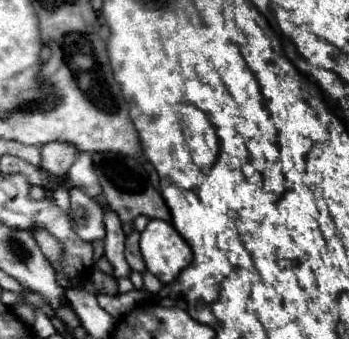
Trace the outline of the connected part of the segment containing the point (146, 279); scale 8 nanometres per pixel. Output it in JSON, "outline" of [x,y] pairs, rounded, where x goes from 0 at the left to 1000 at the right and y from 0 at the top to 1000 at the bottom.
{"outline":[[[427,799],[407,805],[410,811],[410,847],[438,867],[450,867],[464,855],[470,841],[456,829],[450,817],[436,811]]]}

